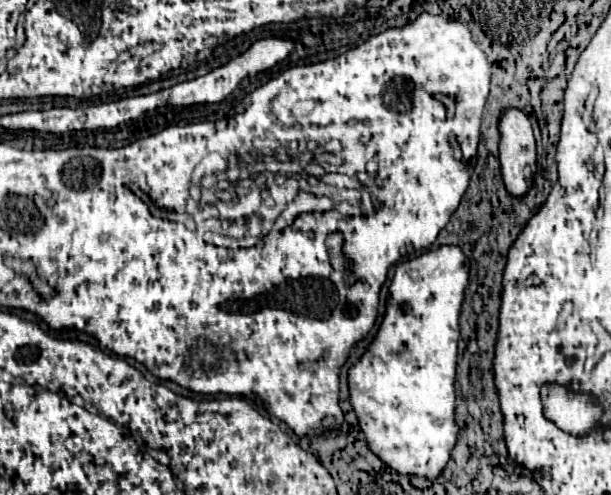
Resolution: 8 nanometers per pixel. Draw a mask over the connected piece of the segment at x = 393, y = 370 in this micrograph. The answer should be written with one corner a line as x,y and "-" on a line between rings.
442,245
436,251
426,251
410,261
396,265
390,285
390,301
386,305
380,331
348,369
350,403
358,417
358,425
366,435
366,443
374,455
400,475
418,475
434,479
450,459
458,427
454,423
454,375
458,355
458,315
468,283
468,261
460,247

